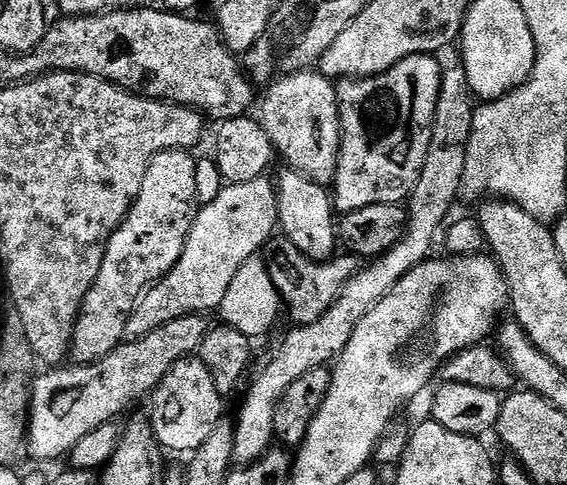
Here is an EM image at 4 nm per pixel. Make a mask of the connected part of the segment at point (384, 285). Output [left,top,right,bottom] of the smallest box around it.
[233,66,477,465]

